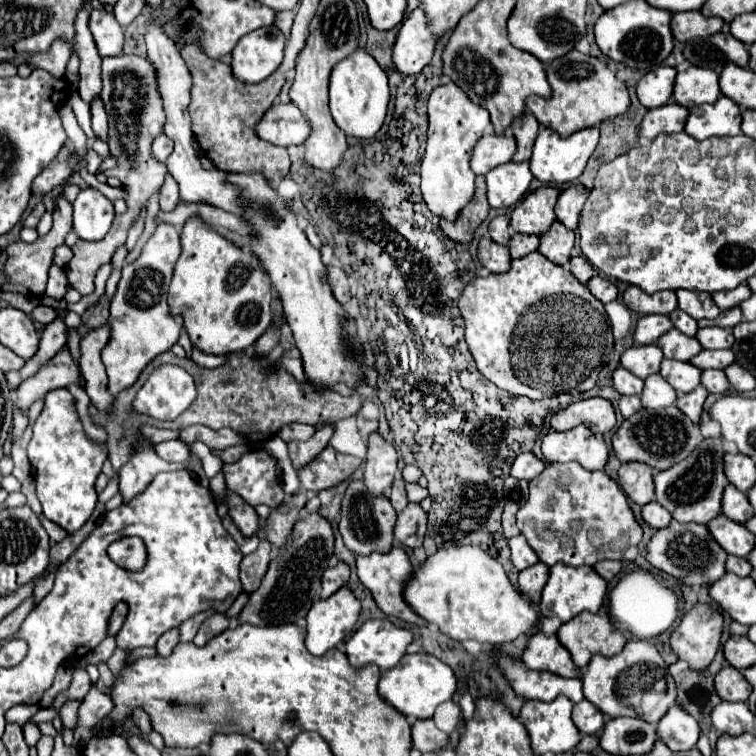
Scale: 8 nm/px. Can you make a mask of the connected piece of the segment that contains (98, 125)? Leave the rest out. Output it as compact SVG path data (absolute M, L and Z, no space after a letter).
M97 101L97 105L91 105L91 115L93 115L93 133L101 141L107 143L107 113L103 109L103 103Z

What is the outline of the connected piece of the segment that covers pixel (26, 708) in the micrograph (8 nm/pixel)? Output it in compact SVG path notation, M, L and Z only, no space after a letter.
M17 705L17 707L11 707L7 713L5 713L5 719L7 723L19 723L19 725L25 725L29 721L31 715L37 713L37 705Z

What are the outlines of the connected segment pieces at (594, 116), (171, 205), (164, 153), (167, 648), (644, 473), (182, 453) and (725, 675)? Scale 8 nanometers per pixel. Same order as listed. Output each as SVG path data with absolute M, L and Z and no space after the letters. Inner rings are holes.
M573 49L567 55L551 61L545 73L553 89L551 97L543 99L539 95L529 95L525 105L541 125L551 127L561 137L567 137L585 127L595 127L601 121L617 117L629 109L629 93L625 83L617 81L615 73L607 69L607 65L597 57L589 57Z
M171 175L165 177L165 185L161 187L161 211L173 211L179 203L179 187L173 187L175 181L171 179Z
M159 135L159 137L151 143L151 153L153 153L153 157L155 157L157 161L165 163L165 159L173 153L173 141L171 141L169 137L165 137L165 135Z
M173 627L163 637L159 637L159 641L157 641L157 653L159 655L171 655L171 651L173 651L173 647L177 643L179 643L179 629Z
M623 463L619 467L619 485L637 505L645 505L655 499L653 475L645 463Z
M173 439L173 441L163 441L155 445L155 453L165 459L165 461L173 461L173 463L181 463L185 459L189 459L189 449L185 449L185 445L181 445L181 441Z
M727 665L715 675L715 691L723 701L747 701L751 695L751 685L741 671Z

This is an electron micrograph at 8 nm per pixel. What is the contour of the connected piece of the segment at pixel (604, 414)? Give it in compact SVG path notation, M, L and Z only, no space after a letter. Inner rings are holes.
M593 397L577 401L551 417L555 431L567 431L577 425L587 425L595 435L603 435L615 427L615 409L607 399Z

